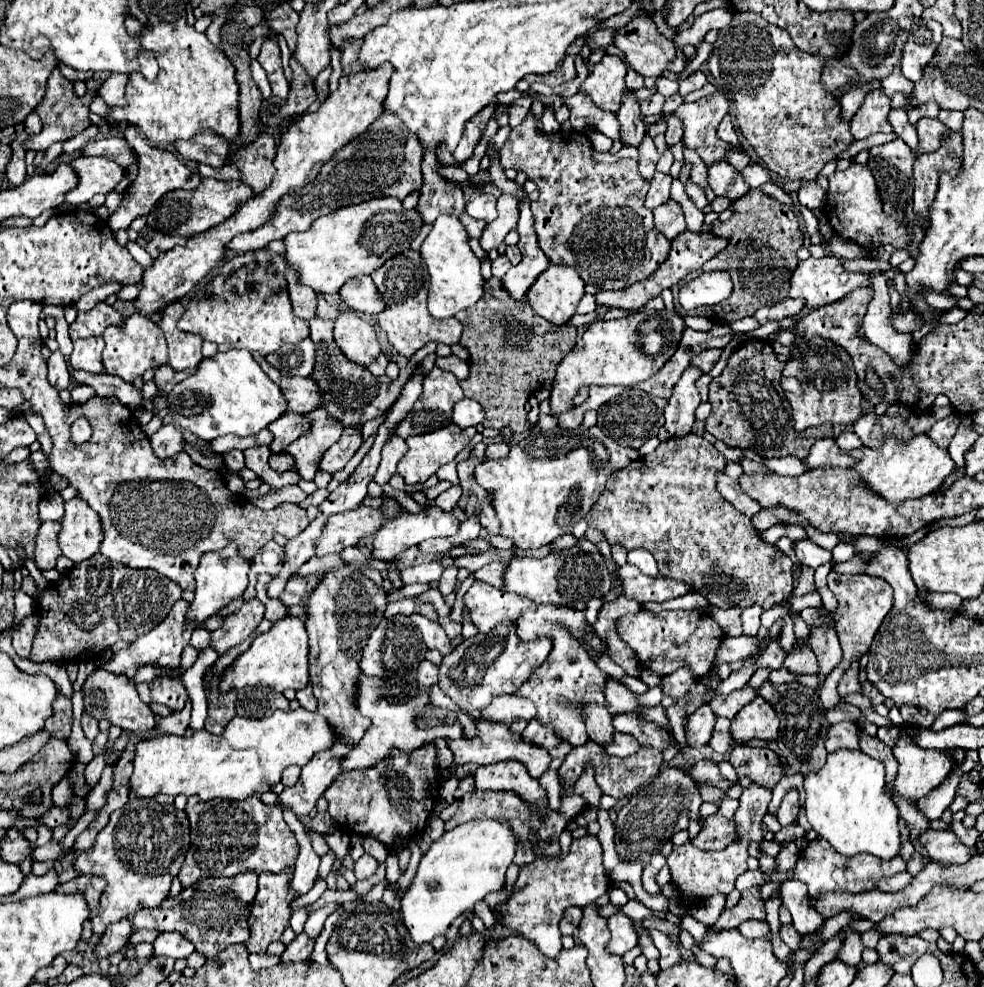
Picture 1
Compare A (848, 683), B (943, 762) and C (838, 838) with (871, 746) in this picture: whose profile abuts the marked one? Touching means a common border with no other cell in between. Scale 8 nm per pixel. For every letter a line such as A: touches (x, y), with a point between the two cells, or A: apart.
A: apart
B: touches (897, 764)
C: touches (877, 760)

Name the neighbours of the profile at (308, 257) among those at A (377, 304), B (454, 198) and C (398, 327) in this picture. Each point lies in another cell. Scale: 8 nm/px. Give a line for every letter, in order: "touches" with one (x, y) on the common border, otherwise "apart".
A: touches (350, 279)
B: touches (420, 213)
C: touches (389, 259)

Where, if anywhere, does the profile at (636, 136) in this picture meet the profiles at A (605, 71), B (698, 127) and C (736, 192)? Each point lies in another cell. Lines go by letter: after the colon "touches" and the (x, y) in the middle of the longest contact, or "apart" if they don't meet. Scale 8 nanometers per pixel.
A: touches (621, 100)
B: apart
C: apart

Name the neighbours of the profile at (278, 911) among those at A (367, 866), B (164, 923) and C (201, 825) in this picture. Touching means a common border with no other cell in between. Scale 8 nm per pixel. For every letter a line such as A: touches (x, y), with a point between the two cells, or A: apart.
A: apart
B: touches (250, 908)
C: touches (275, 872)

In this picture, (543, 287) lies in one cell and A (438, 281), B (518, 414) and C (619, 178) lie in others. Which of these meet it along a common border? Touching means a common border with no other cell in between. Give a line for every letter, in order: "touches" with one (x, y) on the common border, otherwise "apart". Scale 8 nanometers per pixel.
A: apart
B: touches (540, 315)
C: touches (570, 267)

